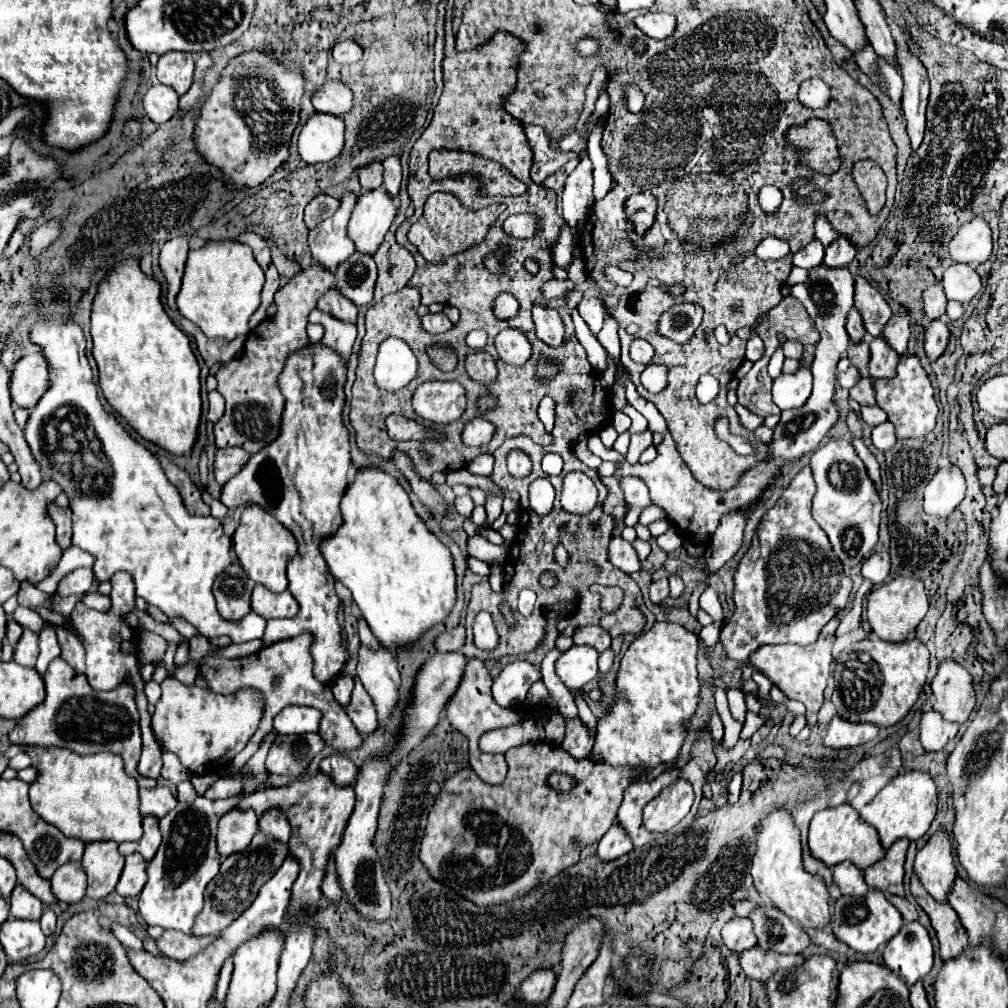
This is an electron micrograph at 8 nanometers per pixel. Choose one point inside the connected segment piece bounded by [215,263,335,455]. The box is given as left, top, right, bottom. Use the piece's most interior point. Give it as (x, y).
(253, 403)

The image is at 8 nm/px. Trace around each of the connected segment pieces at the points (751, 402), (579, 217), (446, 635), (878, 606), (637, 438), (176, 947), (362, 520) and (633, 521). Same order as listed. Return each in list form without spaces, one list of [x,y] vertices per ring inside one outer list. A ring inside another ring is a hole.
[[[765,355],[761,361],[757,361],[753,365],[753,369],[741,379],[739,387],[737,387],[737,397],[739,403],[743,403],[747,409],[751,409],[753,413],[757,413],[759,417],[769,417],[769,415],[779,415],[779,407],[773,405],[771,401],[771,393],[769,393],[769,383],[763,383],[765,377],[761,379],[761,371],[763,367],[769,363],[769,357]],[[763,385],[767,389],[767,393],[763,391]]]
[[[587,157],[579,160],[575,170],[567,177],[563,189],[563,219],[573,233],[573,257],[581,257],[579,229],[589,219],[593,207],[593,167]]]
[[[457,625],[451,631],[443,631],[435,637],[435,651],[461,651],[465,645],[465,627]]]
[[[897,577],[891,583],[885,583],[869,593],[867,619],[869,619],[873,633],[879,639],[891,641],[891,643],[901,643],[901,641],[907,641],[911,631],[915,631],[919,621],[925,617],[927,607],[929,607],[929,601],[927,601],[923,583],[919,579],[911,579],[911,577]]]
[[[645,429],[641,433],[633,433],[631,435],[631,445],[629,445],[629,451],[627,451],[627,461],[637,463],[639,455],[651,445],[653,445],[653,433],[649,429]]]
[[[165,931],[159,939],[157,939],[157,949],[171,959],[177,961],[185,961],[191,955],[197,955],[203,951],[203,947],[207,947],[215,937],[207,935],[207,937],[195,937],[195,935],[187,935],[187,933],[179,933],[179,931]]]
[[[361,467],[355,479],[345,489],[341,499],[341,527],[321,541],[321,553],[333,573],[347,589],[373,629],[383,647],[405,645],[417,641],[429,627],[441,623],[455,605],[455,571],[449,549],[425,527],[423,519],[415,513],[409,495],[397,479],[377,467]]]
[[[625,477],[621,481],[621,487],[625,491],[625,503],[629,505],[629,513],[625,517],[625,525],[635,527],[639,523],[639,513],[651,505],[651,497],[647,491],[647,485],[639,483],[637,477]]]

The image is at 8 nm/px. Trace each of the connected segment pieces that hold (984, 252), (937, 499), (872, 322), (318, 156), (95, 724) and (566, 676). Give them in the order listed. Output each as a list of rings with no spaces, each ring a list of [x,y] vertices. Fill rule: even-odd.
[[[975,217],[961,225],[949,241],[949,253],[955,263],[979,265],[991,255],[991,229],[985,219]]]
[[[949,465],[947,469],[937,471],[935,477],[927,483],[923,511],[927,515],[947,519],[963,501],[963,495],[965,495],[965,477],[955,465]]]
[[[855,277],[855,307],[863,317],[863,325],[871,337],[881,337],[883,327],[891,319],[891,307],[883,295],[865,279]]]
[[[315,113],[301,129],[299,155],[305,163],[329,163],[345,145],[345,125],[341,117]]]
[[[55,657],[45,675],[45,701],[27,713],[23,719],[17,721],[15,729],[11,731],[9,739],[17,745],[55,745],[71,749],[79,755],[93,755],[93,753],[117,753],[123,757],[125,771],[131,775],[139,787],[155,787],[155,779],[141,777],[137,773],[137,763],[141,755],[141,731],[139,731],[139,713],[135,707],[135,691],[131,685],[119,685],[109,693],[99,693],[91,689],[87,677],[71,669],[67,661]]]
[[[573,645],[557,659],[557,675],[569,689],[583,689],[585,683],[599,675],[599,653],[587,645]]]

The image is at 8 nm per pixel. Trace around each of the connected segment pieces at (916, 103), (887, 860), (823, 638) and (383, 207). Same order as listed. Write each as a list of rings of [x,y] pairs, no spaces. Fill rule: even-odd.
[[[897,51],[897,65],[905,81],[901,111],[907,121],[911,149],[917,151],[917,147],[923,141],[923,131],[925,131],[925,107],[927,107],[927,97],[929,97],[929,79],[919,59],[911,55],[909,51]]]
[[[907,839],[895,841],[879,863],[865,869],[865,881],[871,889],[903,895],[903,865],[907,847],[909,847]]]
[[[831,619],[819,639],[813,645],[807,647],[789,647],[789,645],[763,645],[755,655],[751,655],[751,663],[771,679],[789,699],[801,701],[807,707],[807,725],[813,727],[817,723],[817,711],[823,703],[823,691],[827,687],[827,679],[831,673],[831,647],[835,641],[835,629],[839,625],[839,619]]]
[[[383,189],[367,191],[359,197],[349,221],[349,237],[353,239],[357,251],[377,251],[397,215],[397,209],[397,199],[387,195]]]

